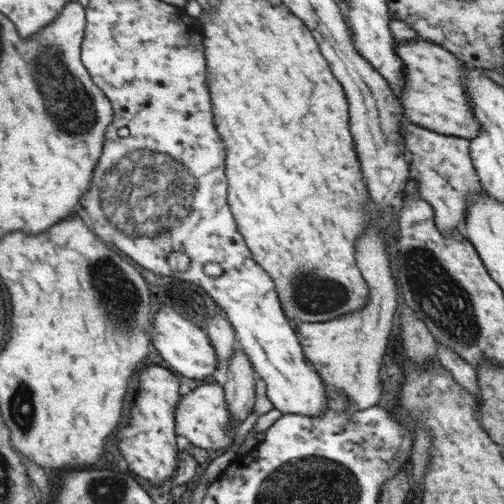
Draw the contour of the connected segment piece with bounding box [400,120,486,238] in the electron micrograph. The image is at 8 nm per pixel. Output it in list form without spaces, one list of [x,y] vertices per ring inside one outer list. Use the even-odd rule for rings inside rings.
[[[406,120],[401,125],[404,146],[410,152],[414,170],[419,174],[410,178],[410,190],[422,196],[431,205],[435,214],[435,225],[443,235],[448,236],[458,231],[467,238],[464,229],[467,198],[478,193],[486,193],[470,156],[469,140],[437,133]]]

